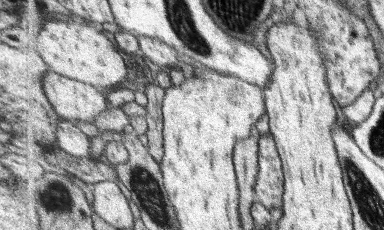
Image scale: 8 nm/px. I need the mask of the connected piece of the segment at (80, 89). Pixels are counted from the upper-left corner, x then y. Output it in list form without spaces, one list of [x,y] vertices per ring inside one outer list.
[[[52,70],[44,75],[44,88],[57,114],[67,121],[93,122],[109,106],[104,90]]]

